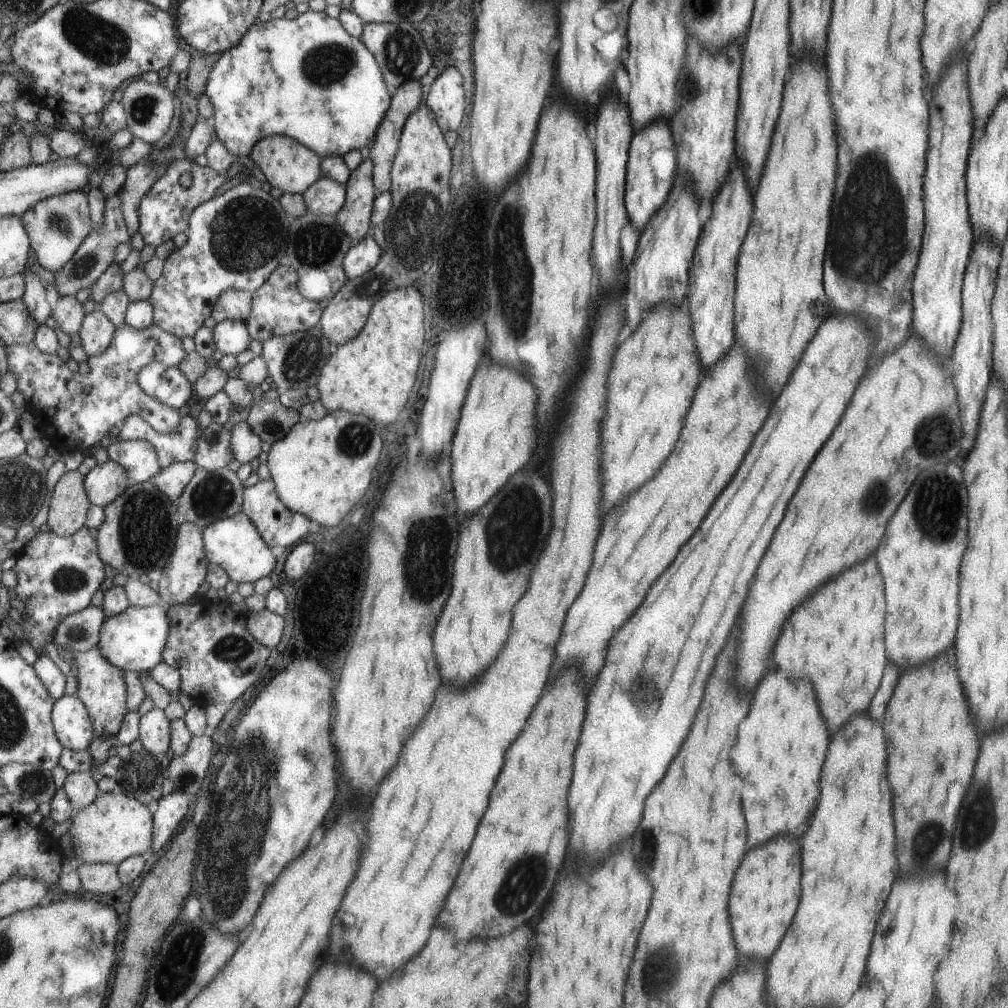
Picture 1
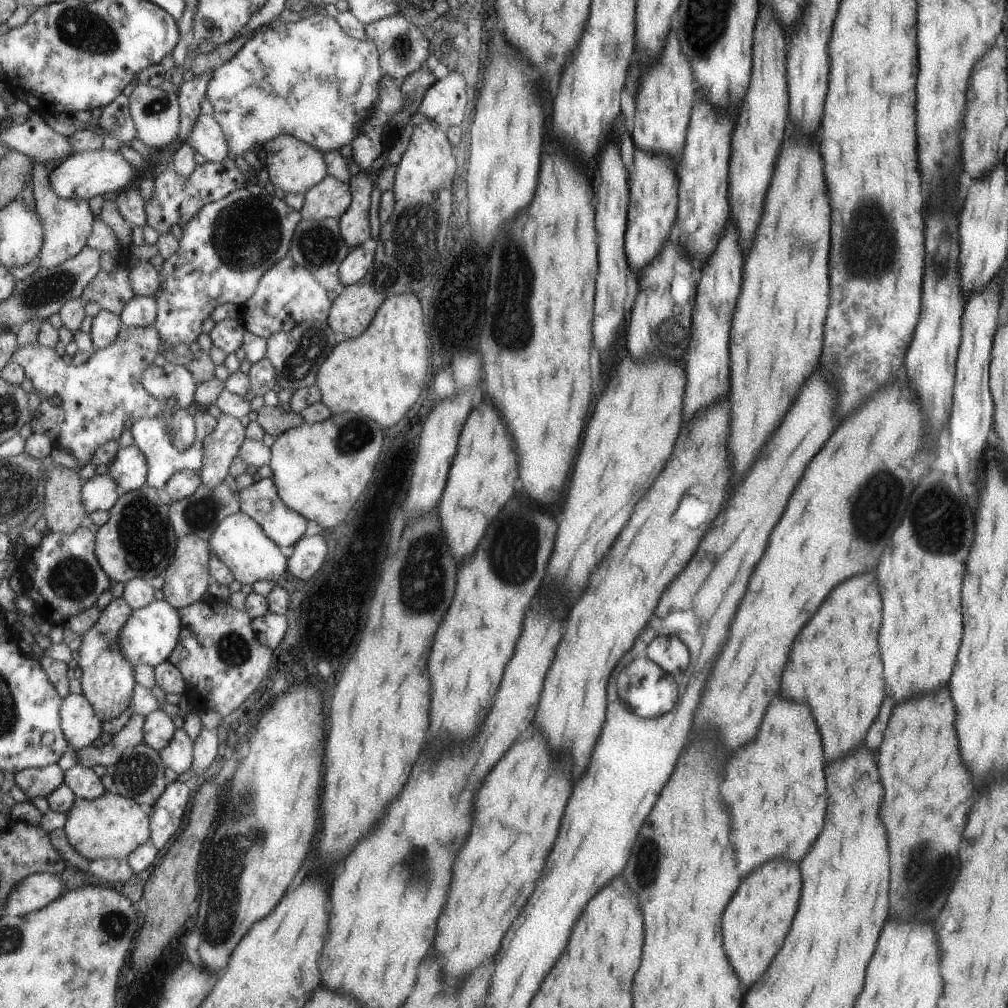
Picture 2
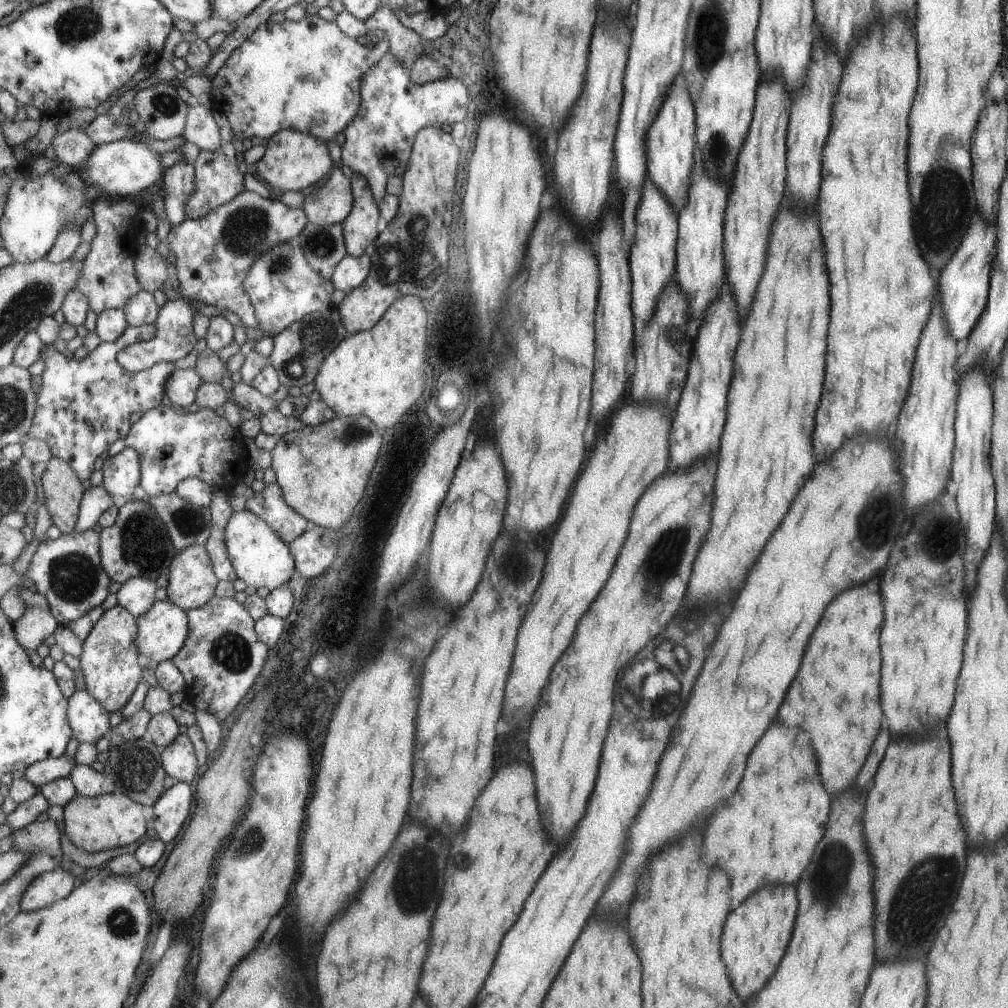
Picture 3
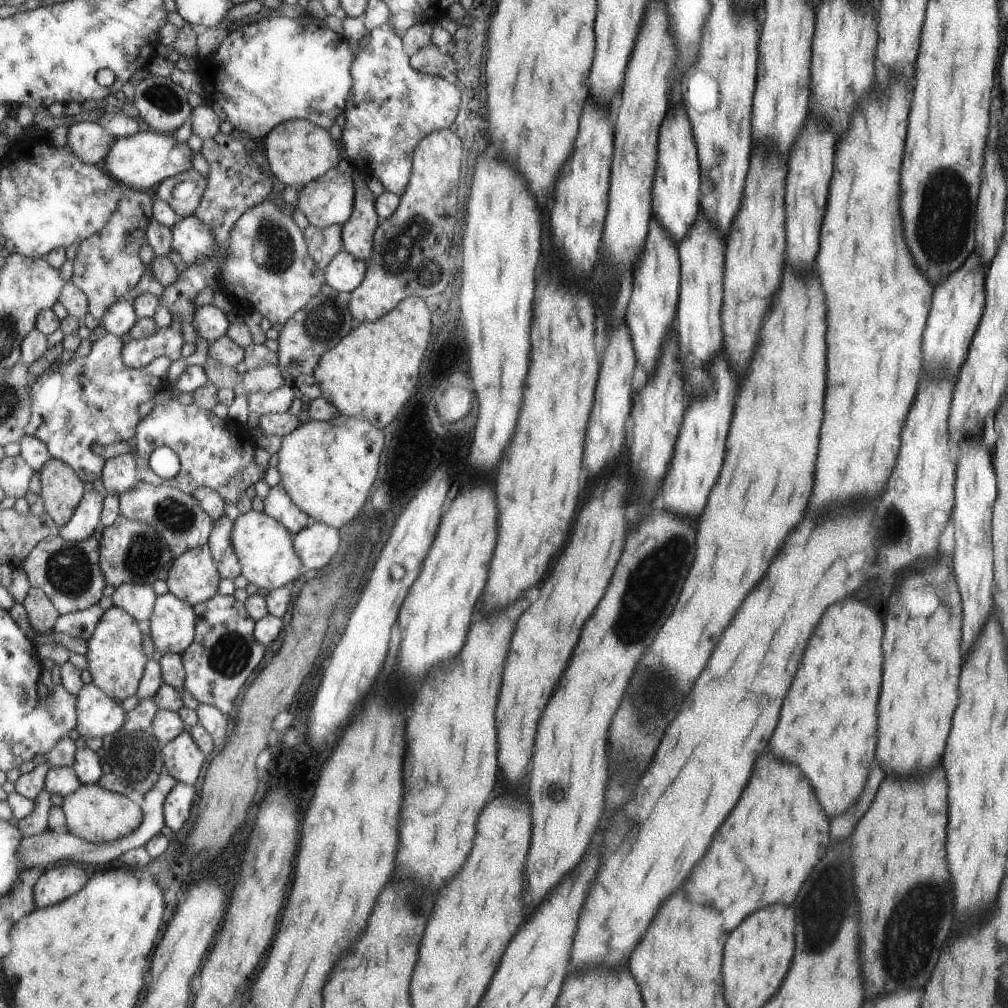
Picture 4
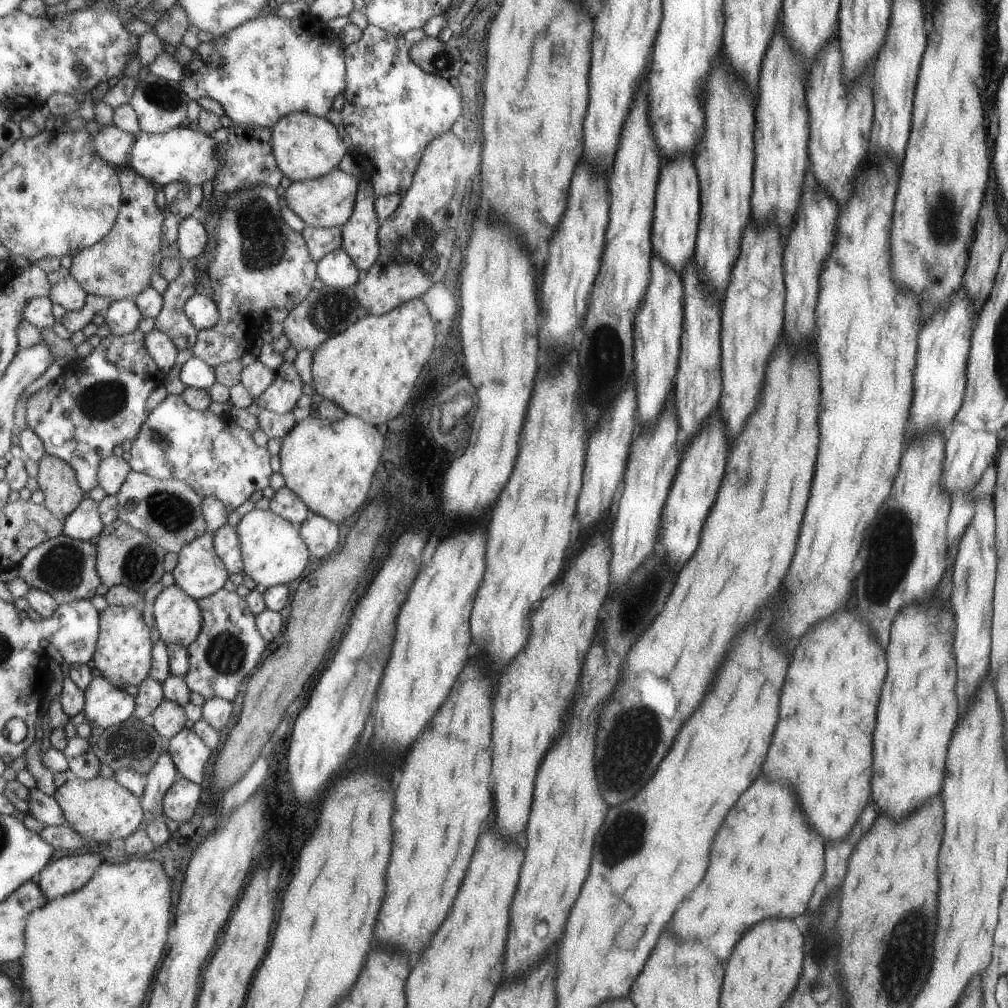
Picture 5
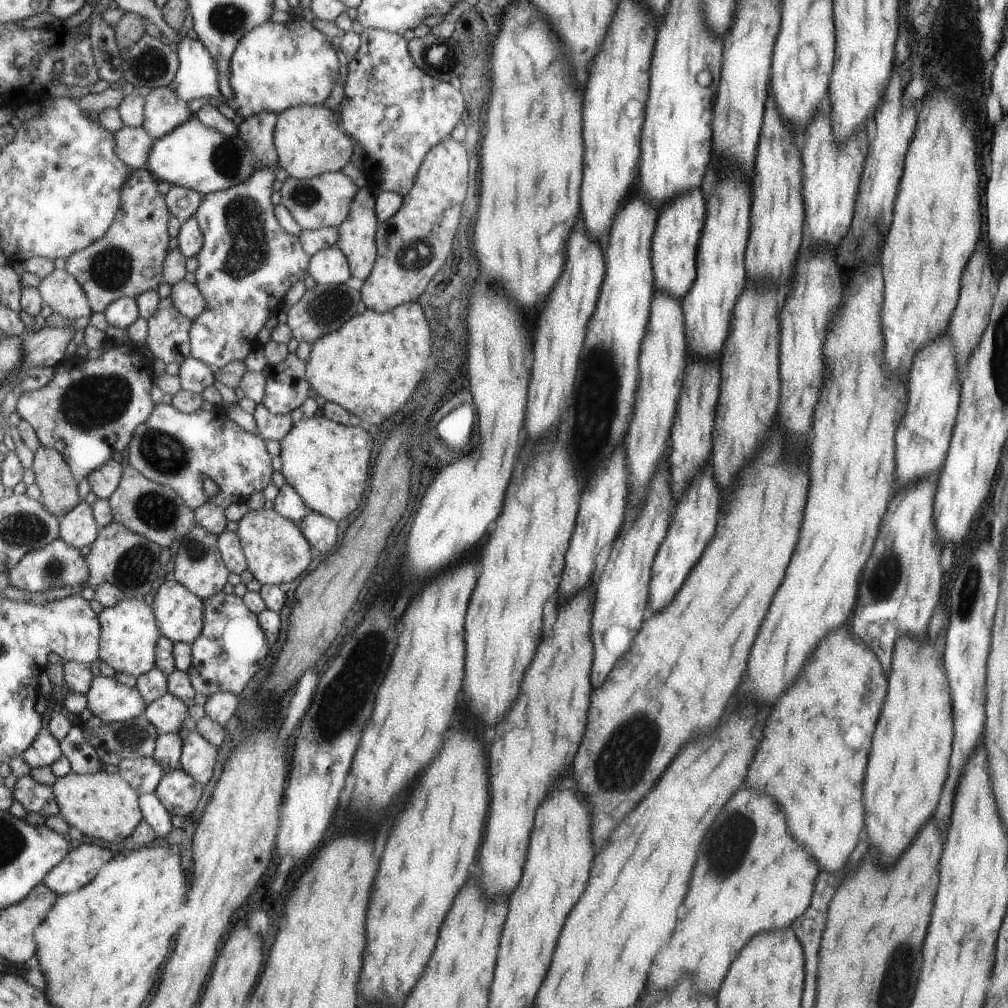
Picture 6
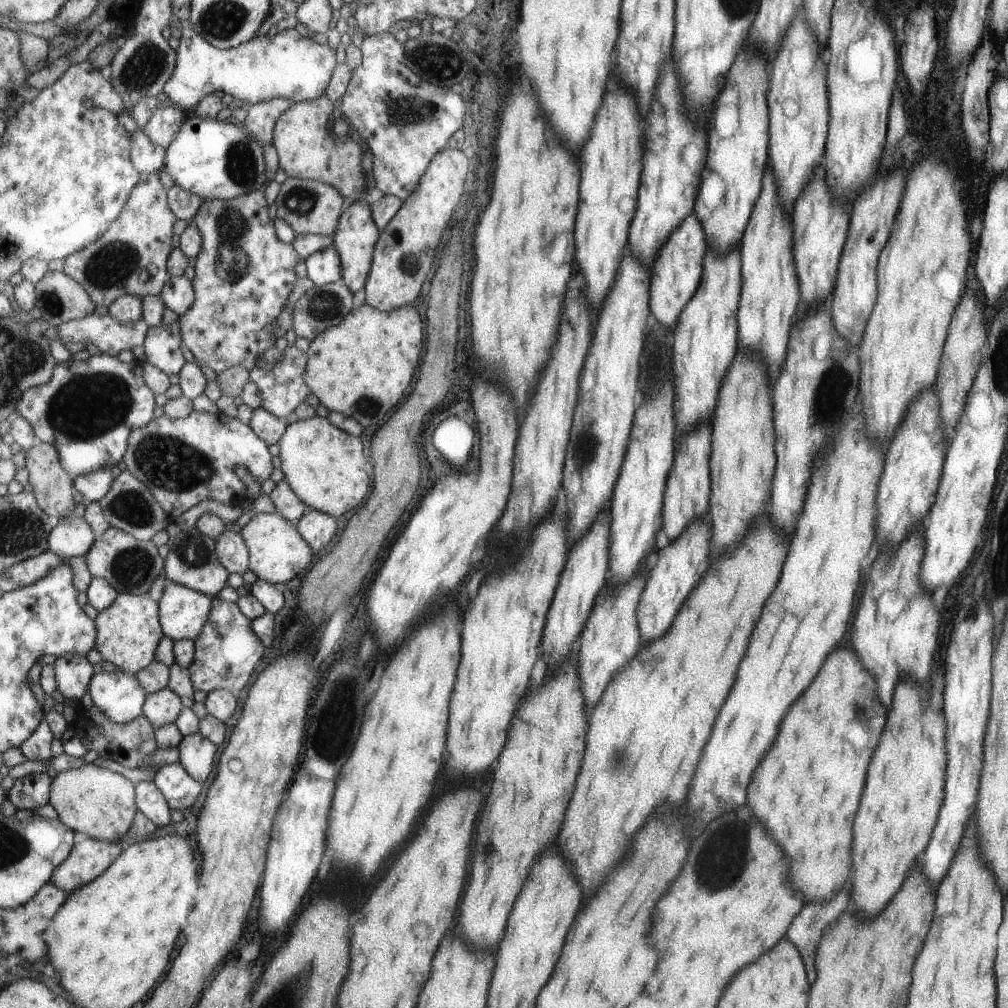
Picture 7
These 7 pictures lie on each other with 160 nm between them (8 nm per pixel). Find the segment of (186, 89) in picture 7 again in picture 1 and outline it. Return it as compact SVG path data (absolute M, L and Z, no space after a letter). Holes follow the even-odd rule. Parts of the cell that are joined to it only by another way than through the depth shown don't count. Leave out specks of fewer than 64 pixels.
M307 9L306 12L298 14L292 19L282 18L271 19L267 22L254 22L254 24L246 30L246 34L242 40L235 45L235 48L228 50L220 56L220 59L213 67L210 77L208 78L206 93L211 97L216 108L213 116L215 119L214 127L216 128L216 136L221 139L221 142L223 142L235 156L248 156L253 146L257 144L258 141L261 141L262 138L271 135L283 135L302 143L302 145L309 148L309 150L315 151L315 154L318 154L322 159L323 157L331 155L343 156L343 154L349 152L349 150L359 150L359 148L371 146L371 142L374 142L373 134L376 133L375 128L381 124L381 118L384 117L383 114L386 114L385 110L389 108L389 94L387 94L387 90L385 90L383 81L376 60L371 56L371 53L365 48L365 45L360 39L349 34L338 19L327 16L324 11L318 12Z

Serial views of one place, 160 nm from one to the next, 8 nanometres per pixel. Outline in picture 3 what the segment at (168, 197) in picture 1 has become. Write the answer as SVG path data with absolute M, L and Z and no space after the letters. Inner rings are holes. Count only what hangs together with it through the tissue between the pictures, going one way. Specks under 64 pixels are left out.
M234 140L223 142L217 150L200 150L198 159L194 163L197 174L195 192L191 194L191 198L187 200L187 206L185 206L188 218L195 219L207 216L215 208L231 202L239 192L245 191L243 185L244 176L237 170L235 162L237 150L238 143Z

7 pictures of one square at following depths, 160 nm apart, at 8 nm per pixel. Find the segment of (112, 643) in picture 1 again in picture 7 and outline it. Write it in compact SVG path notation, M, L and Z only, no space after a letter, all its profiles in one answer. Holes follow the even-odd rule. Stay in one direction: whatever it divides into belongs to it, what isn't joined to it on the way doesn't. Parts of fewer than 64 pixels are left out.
M173 581L166 582L158 603L164 633L175 641L195 641L202 633L213 608L210 596Z

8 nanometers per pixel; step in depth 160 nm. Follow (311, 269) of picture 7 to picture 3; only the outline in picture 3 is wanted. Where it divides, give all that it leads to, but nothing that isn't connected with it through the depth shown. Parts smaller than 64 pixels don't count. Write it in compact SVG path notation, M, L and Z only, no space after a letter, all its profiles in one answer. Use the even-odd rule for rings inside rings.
M363 254L359 257L347 255L335 266L334 273L331 274L330 282L334 289L347 295L357 286L362 285L370 274L372 268L372 258Z

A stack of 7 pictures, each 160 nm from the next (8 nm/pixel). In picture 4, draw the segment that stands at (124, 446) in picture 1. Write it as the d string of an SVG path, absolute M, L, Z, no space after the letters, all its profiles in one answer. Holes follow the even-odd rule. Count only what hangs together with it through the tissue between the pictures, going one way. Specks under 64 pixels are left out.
M131 449L106 460L102 474L107 495L120 497L139 481L137 455Z

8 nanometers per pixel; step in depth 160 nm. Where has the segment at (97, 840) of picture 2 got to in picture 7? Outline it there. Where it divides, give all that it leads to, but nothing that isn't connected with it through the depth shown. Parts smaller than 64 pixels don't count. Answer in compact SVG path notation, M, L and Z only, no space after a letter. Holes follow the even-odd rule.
M92 763L57 774L52 782L50 803L60 814L60 820L80 837L112 843L129 834L139 812L136 786L131 780Z

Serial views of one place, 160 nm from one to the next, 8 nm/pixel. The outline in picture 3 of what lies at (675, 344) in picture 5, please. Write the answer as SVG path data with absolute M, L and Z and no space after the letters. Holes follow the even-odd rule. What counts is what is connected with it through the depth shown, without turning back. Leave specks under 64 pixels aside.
M643 181L640 199L634 213L635 233L630 245L631 310L635 318L645 322L654 313L659 293L674 274L675 245L677 240L677 214L660 190L651 182Z

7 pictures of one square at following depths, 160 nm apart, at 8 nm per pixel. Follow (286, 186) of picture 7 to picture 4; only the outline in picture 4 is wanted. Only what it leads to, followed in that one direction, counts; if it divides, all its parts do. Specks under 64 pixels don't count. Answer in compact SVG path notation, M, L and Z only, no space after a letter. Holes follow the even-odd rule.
M329 169L321 177L298 188L298 200L295 208L306 216L309 225L328 227L334 224L342 225L353 212L353 204L354 181L351 173Z

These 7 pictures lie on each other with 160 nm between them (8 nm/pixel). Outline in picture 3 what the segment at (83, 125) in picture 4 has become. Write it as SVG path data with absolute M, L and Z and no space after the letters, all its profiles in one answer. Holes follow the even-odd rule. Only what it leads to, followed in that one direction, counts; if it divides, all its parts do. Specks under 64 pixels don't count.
M67 130L55 136L52 143L56 155L62 163L71 166L74 170L83 168L83 164L91 158L97 144L87 134L87 130Z

